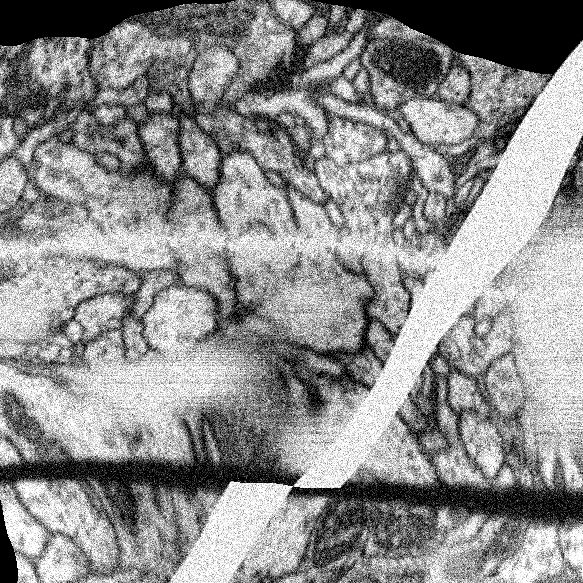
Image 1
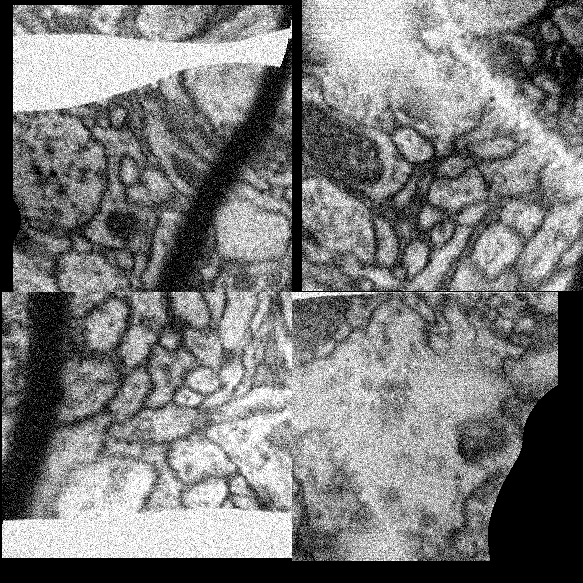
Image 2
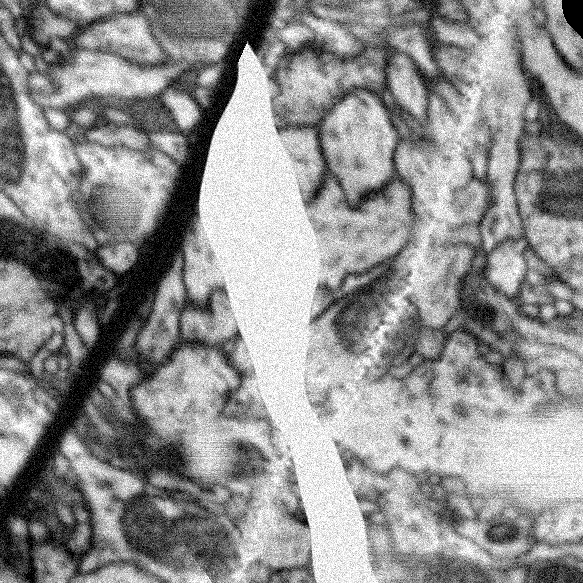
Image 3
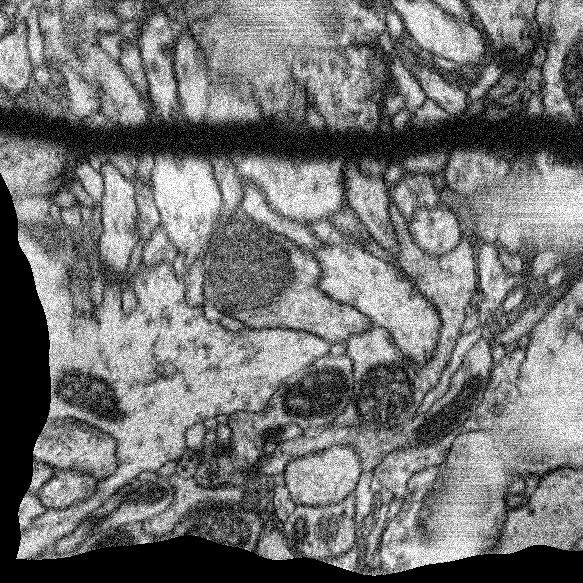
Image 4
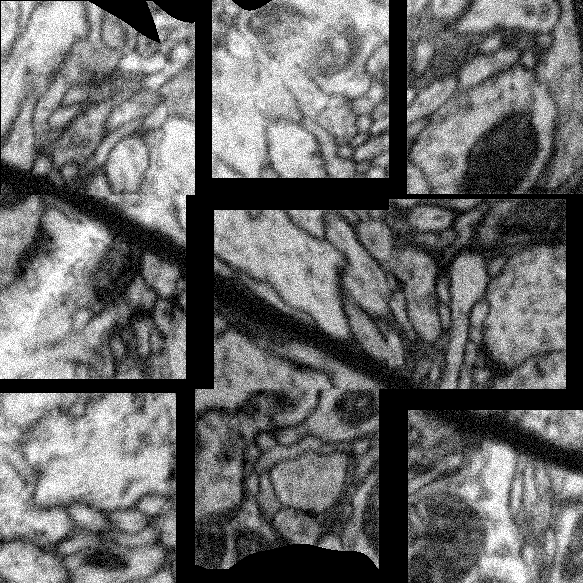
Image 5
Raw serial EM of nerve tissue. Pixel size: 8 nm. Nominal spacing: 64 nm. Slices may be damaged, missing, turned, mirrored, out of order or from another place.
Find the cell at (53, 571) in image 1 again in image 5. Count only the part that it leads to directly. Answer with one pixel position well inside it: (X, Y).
(22, 566)

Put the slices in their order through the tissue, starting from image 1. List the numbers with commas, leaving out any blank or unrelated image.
1, 4, 2, 3, 5

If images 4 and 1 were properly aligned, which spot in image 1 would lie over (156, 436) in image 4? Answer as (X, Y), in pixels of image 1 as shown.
(159, 558)

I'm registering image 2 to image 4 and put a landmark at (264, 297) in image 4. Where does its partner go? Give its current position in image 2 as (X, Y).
(293, 329)

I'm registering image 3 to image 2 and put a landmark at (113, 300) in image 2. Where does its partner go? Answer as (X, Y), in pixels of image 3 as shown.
(398, 47)

